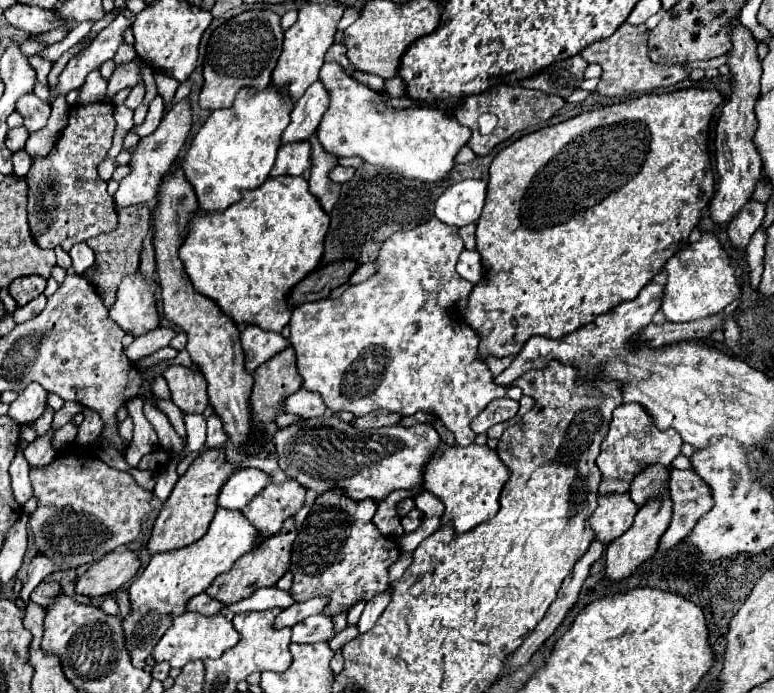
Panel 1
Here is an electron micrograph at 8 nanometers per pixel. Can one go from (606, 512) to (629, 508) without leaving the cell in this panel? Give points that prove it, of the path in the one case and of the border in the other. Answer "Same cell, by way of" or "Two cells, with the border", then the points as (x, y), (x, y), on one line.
Same cell, by way of (617, 512)

